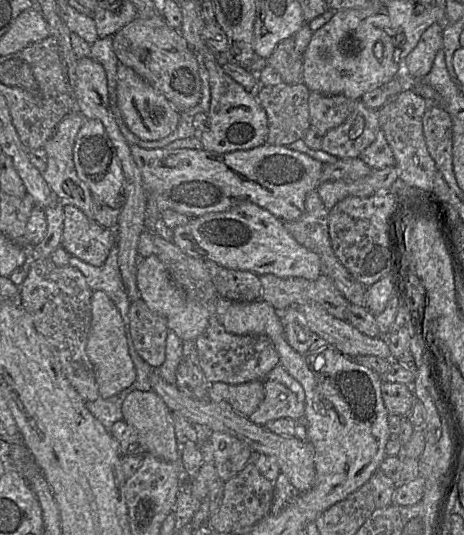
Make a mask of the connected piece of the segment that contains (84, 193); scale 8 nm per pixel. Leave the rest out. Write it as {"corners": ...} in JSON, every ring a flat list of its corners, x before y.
{"corners":[[76,110,60,122,44,146,47,154,47,168,42,175,50,189,64,205,73,205,81,209,93,221,93,196,88,186,78,177,73,161,75,139,85,120]]}

